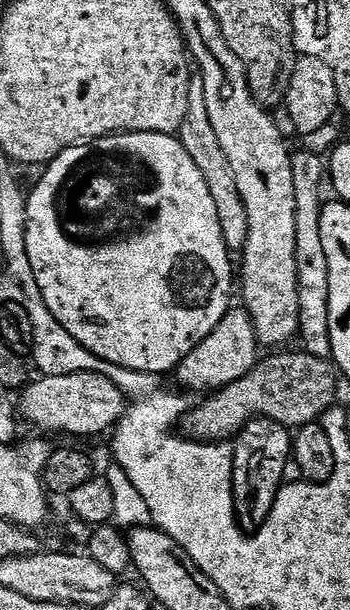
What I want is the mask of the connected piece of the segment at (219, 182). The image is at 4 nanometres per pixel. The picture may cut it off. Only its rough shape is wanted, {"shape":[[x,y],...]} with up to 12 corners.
{"shape":[[199,73],[178,138],[218,208],[222,241],[243,252],[246,205],[210,125]]}

